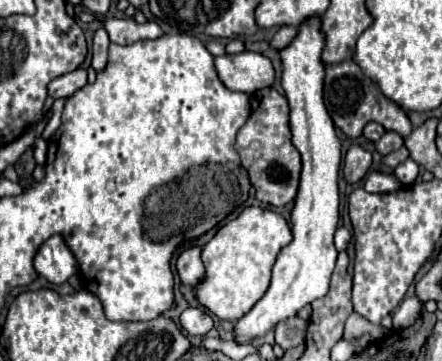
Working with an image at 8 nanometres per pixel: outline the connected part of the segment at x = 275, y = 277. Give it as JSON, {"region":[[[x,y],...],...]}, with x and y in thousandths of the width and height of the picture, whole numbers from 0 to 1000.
{"region":[[[724,53],[692,58],[674,75],[674,102],[633,141],[638,158],[638,241],[656,285],[661,391],[683,429],[683,490],[674,546],[661,579],[661,673],[633,690],[615,740],[615,784],[602,817],[525,900],[525,928],[543,956],[566,950],[575,934],[597,934],[633,889],[665,878],[688,845],[733,823],[747,801],[747,767],[760,729],[756,640],[765,629],[765,463],[769,463],[769,391],[756,341],[729,274],[733,175],[724,163],[733,102],[724,91]]]}

